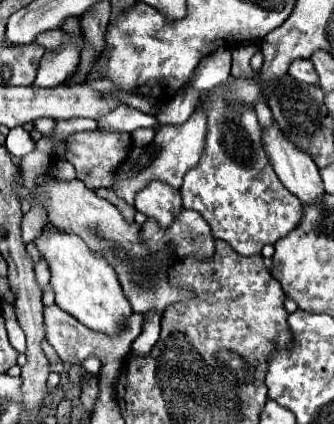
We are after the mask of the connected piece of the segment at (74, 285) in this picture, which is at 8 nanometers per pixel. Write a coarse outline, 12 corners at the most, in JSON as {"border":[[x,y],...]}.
{"border":[[72,233],[38,235],[56,305],[114,337],[132,315],[114,269]]}

